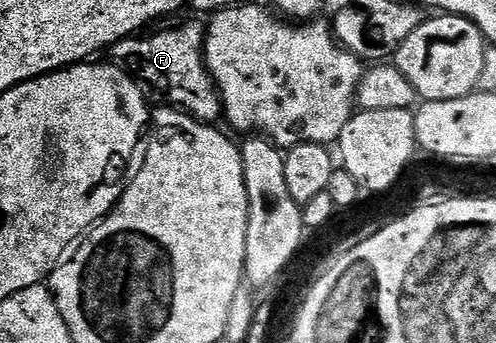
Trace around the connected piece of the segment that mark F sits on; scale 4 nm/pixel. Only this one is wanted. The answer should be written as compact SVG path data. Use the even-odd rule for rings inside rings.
M204 21L185 22L182 26L173 26L170 30L157 30L154 34L124 38L111 48L112 61L122 70L132 74L138 86L146 91L154 90L165 94L170 107L176 108L198 122L216 123L222 117L221 96L217 93L208 70L205 68L205 32Z

